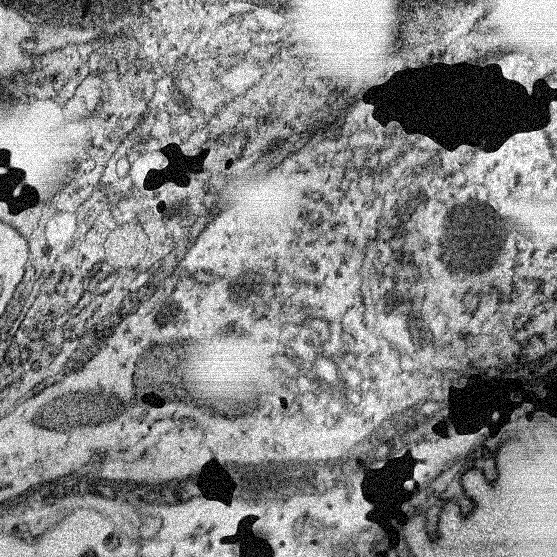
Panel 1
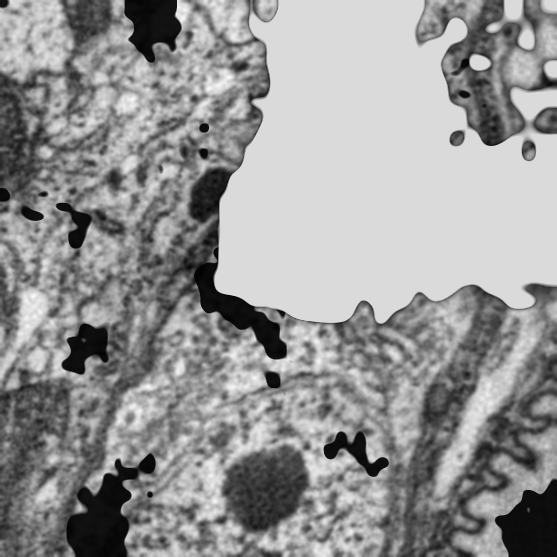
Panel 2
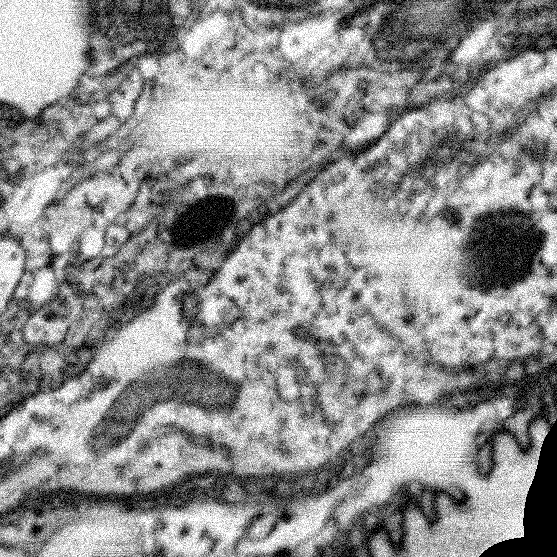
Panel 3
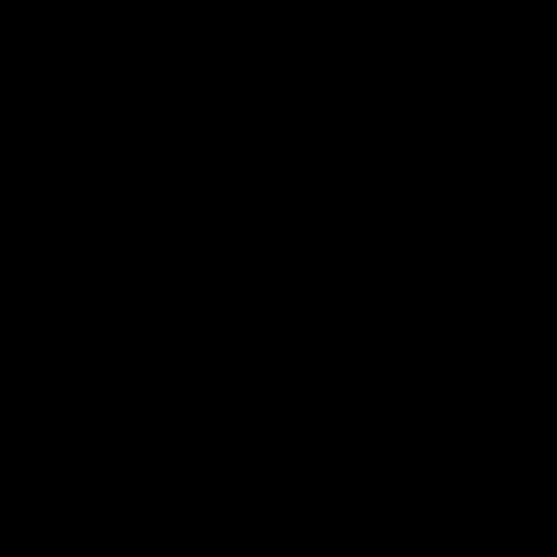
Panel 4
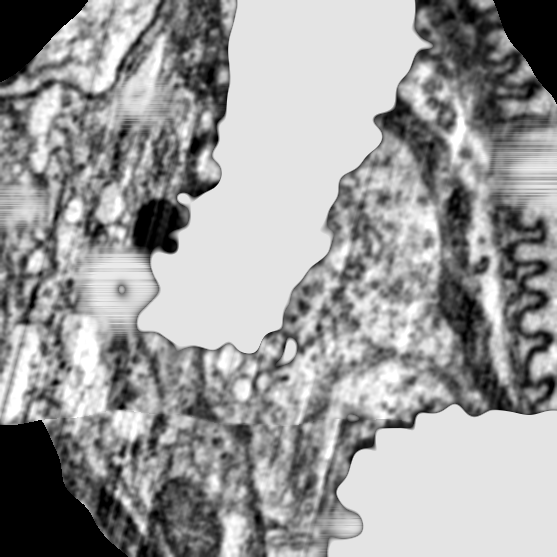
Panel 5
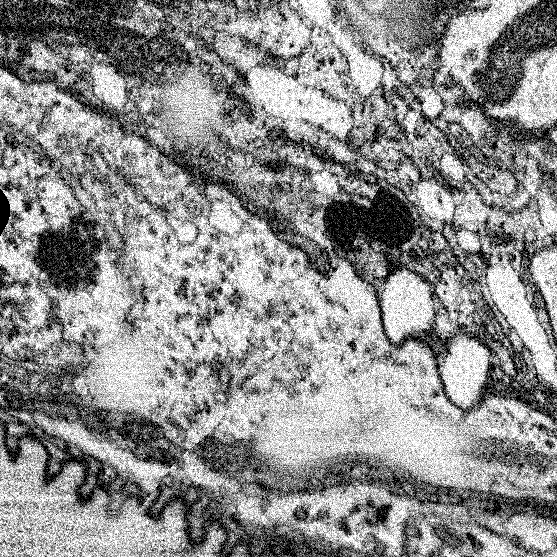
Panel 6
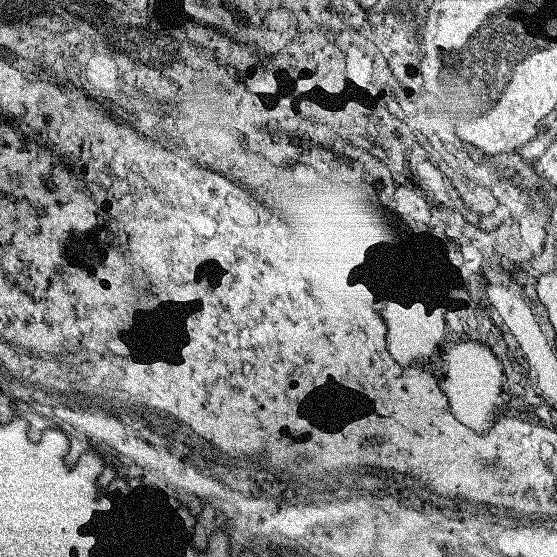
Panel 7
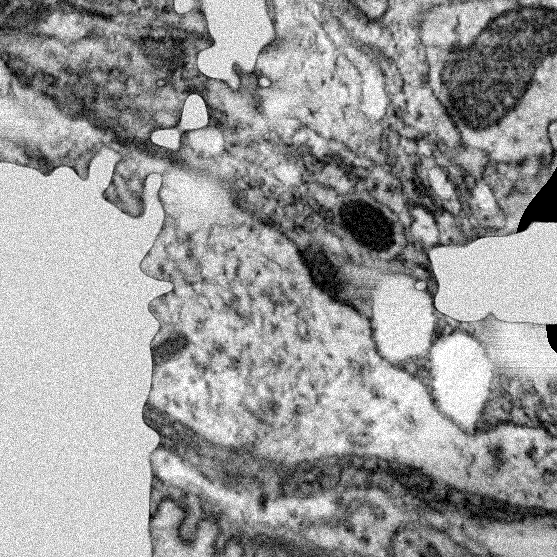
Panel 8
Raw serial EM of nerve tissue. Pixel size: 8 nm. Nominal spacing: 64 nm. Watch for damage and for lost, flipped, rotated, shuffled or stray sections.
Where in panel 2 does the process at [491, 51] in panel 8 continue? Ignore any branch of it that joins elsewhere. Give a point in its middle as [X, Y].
[25, 30]

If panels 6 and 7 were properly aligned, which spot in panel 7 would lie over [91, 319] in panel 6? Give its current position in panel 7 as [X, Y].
[112, 314]

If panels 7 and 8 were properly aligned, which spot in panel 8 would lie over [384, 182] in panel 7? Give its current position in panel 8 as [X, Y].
[397, 187]

